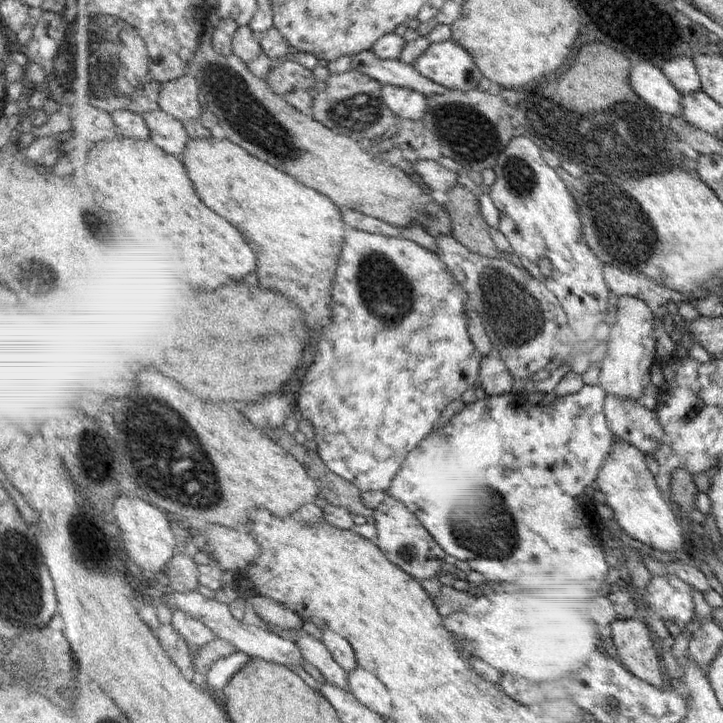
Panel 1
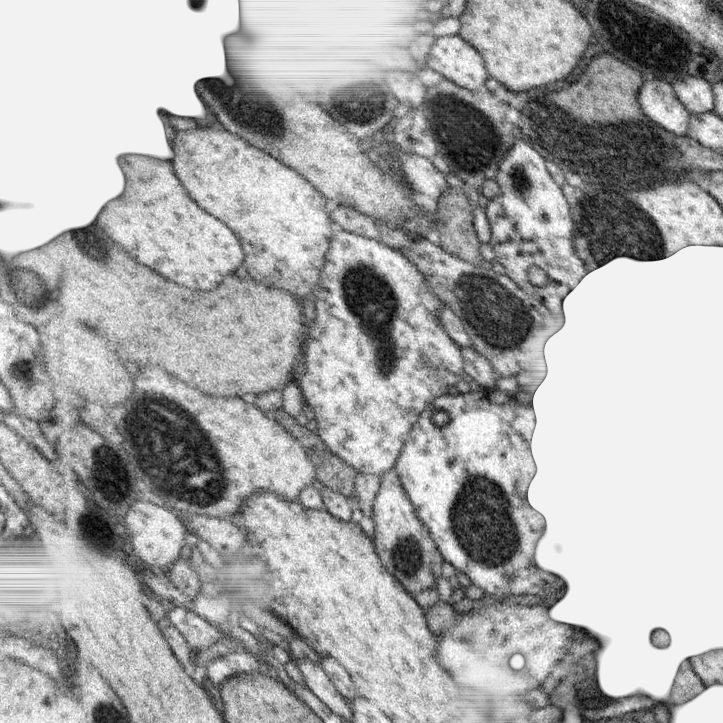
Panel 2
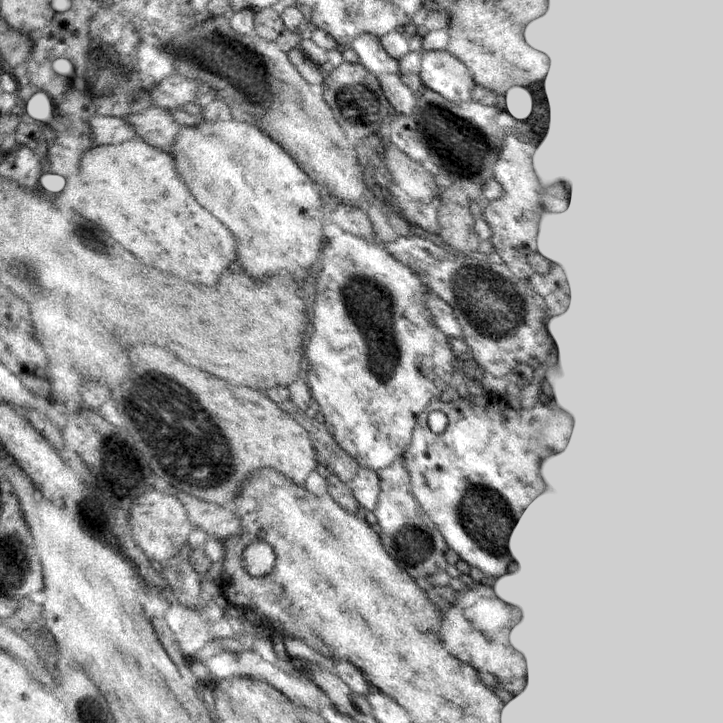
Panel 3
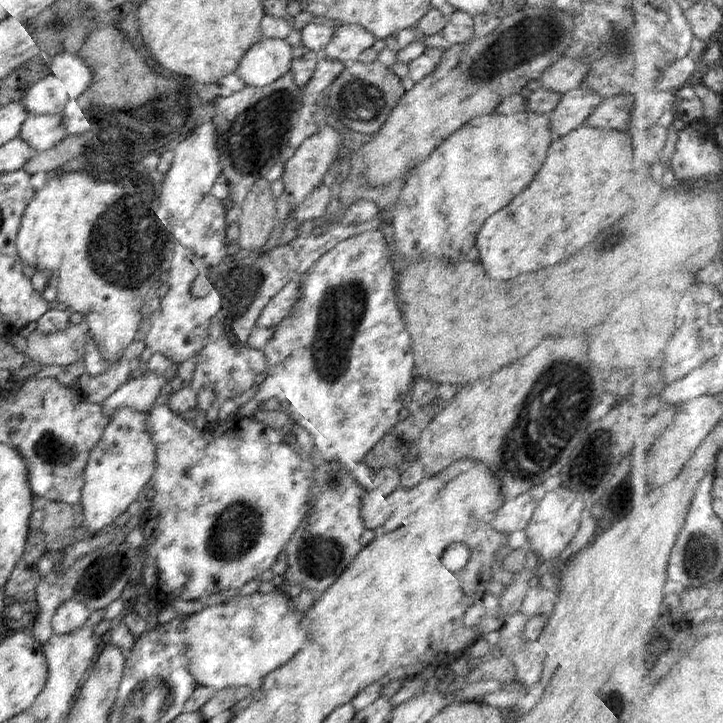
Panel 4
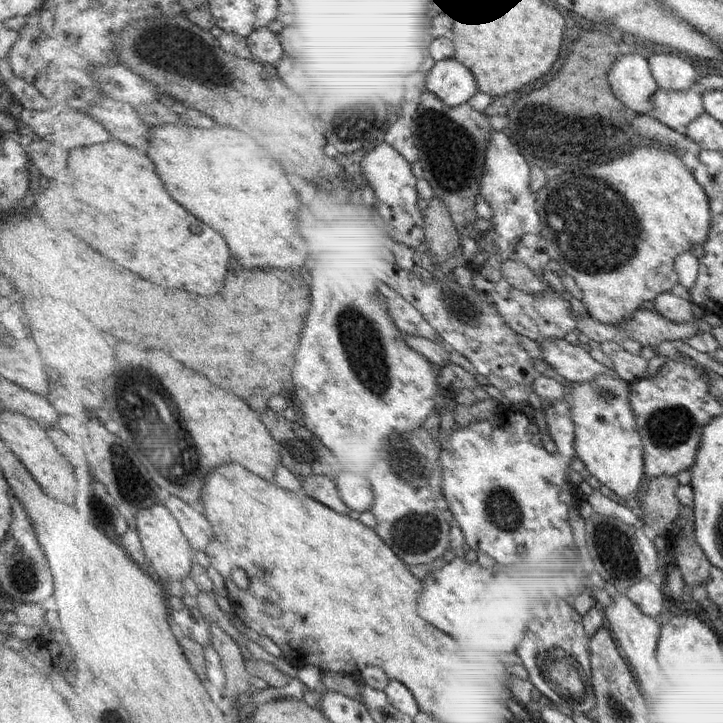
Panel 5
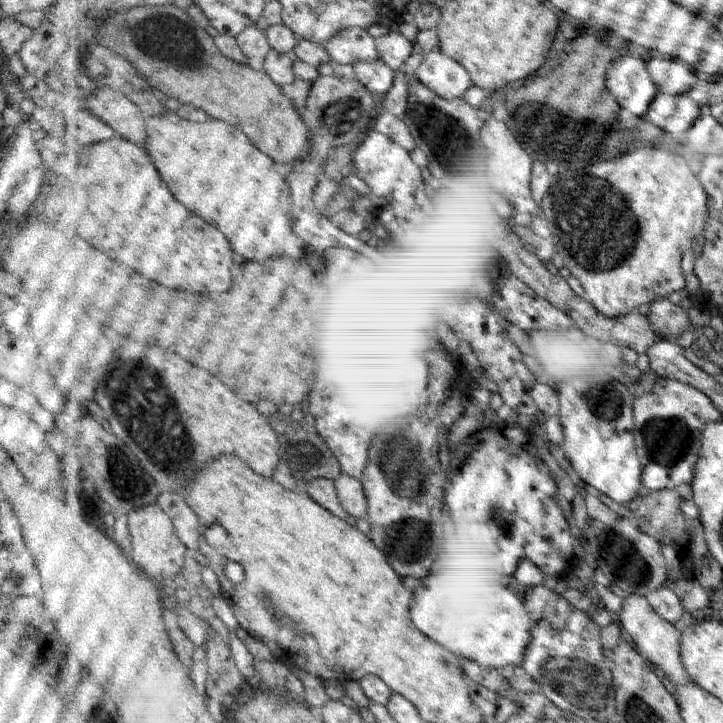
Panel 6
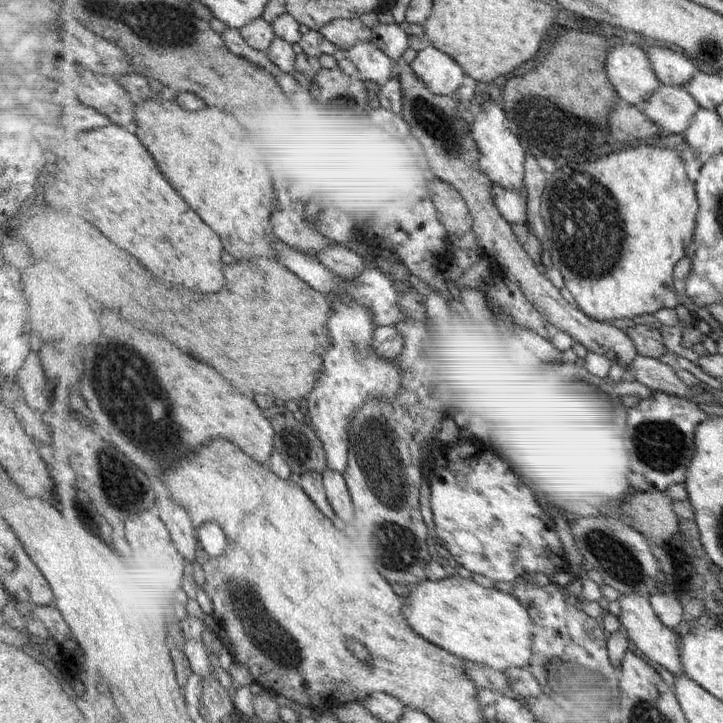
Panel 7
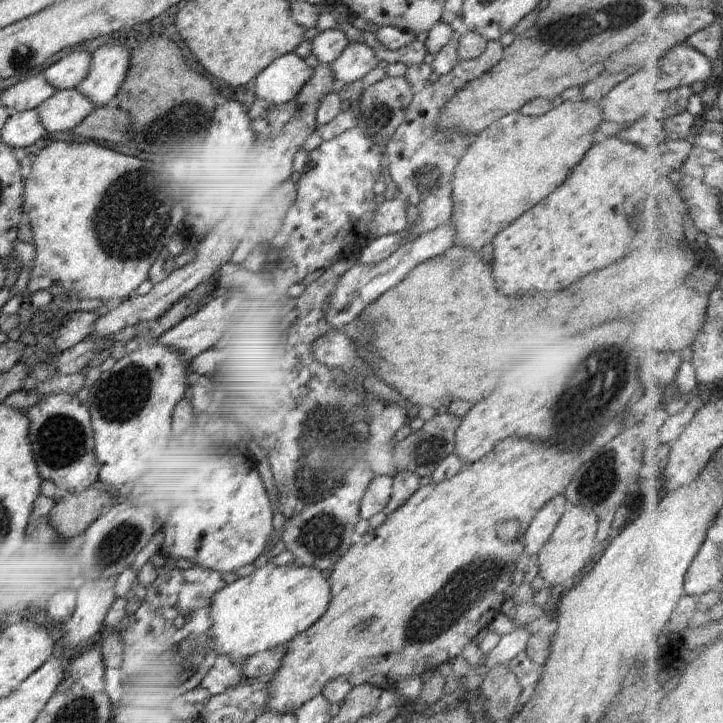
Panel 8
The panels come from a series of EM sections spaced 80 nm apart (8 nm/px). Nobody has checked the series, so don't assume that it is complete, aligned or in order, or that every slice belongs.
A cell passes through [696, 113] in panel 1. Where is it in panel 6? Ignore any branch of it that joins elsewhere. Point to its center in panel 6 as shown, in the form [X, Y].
[673, 113]

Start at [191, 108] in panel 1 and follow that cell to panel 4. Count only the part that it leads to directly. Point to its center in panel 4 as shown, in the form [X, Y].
[566, 74]

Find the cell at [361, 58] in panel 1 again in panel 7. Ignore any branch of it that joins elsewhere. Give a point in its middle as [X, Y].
[344, 33]

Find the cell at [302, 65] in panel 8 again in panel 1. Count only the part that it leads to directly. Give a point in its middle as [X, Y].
[444, 62]

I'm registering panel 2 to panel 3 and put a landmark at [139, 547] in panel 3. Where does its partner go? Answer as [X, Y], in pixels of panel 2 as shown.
[142, 556]

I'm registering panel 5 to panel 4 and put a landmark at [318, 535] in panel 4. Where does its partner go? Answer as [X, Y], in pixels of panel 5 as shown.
[421, 514]

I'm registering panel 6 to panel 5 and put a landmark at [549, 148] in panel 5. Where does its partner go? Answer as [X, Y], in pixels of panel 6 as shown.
[553, 146]

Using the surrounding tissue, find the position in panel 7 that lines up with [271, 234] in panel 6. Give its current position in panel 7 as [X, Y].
[263, 241]

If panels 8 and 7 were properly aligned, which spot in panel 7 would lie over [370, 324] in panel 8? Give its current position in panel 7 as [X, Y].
[342, 327]

